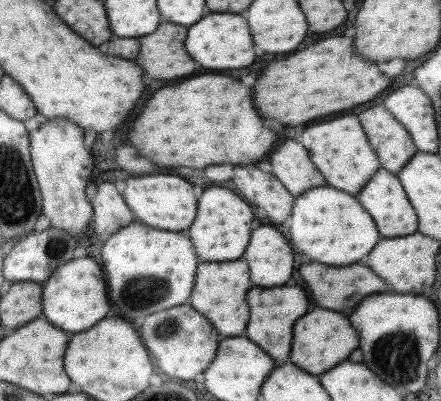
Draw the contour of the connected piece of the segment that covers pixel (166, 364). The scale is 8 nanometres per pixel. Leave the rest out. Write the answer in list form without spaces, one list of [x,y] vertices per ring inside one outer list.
[[[188,304],[168,308],[168,310],[158,310],[154,314],[150,313],[150,316],[145,316],[144,324],[140,326],[138,332],[156,366],[166,376],[180,378],[180,380],[192,380],[198,372],[202,372],[210,364],[218,348],[216,346],[218,334],[210,326],[210,321],[200,316],[200,313],[190,308]]]

